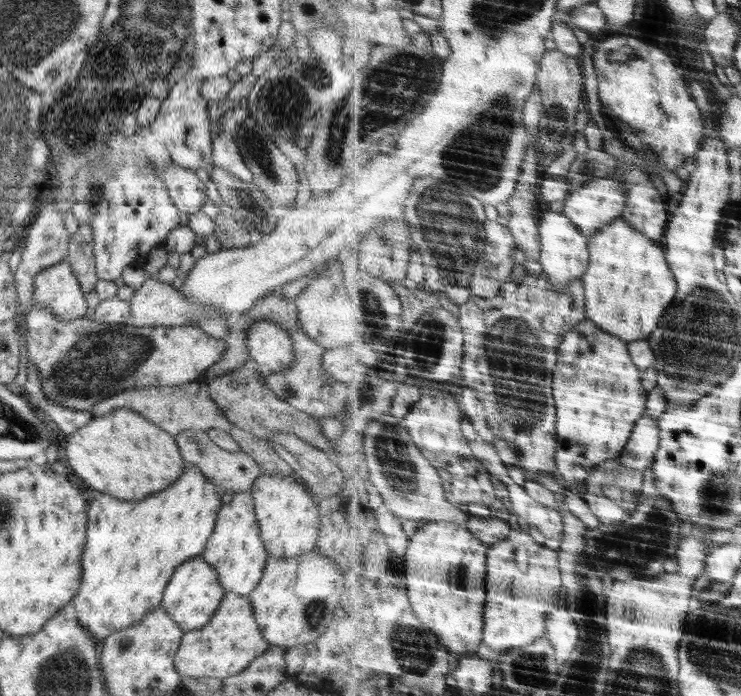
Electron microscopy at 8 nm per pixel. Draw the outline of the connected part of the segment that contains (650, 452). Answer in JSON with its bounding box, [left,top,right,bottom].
[624,412,662,470]

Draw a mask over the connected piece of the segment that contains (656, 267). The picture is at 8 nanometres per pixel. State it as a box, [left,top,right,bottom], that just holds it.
[583,218,679,343]

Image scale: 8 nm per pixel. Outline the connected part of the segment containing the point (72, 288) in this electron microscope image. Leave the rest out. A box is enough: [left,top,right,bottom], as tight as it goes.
[31,261,90,320]

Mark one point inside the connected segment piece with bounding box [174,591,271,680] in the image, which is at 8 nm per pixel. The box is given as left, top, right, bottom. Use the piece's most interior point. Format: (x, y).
(231, 639)

